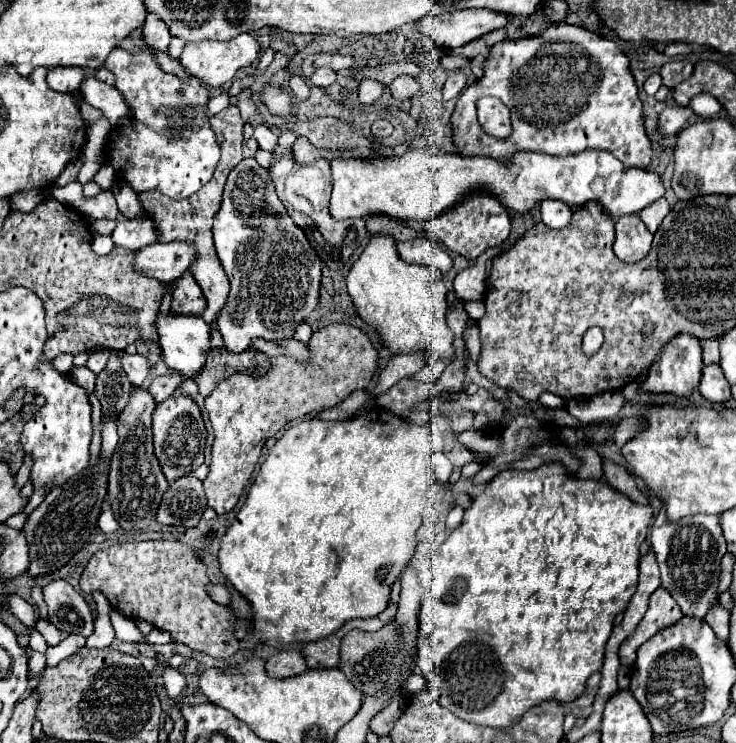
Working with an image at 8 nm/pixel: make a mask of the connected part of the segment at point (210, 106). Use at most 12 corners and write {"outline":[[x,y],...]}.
{"outline":[[227,93],[211,97],[207,103],[209,115],[231,105]]}

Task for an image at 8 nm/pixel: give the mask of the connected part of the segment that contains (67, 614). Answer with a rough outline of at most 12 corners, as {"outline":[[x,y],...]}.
{"outline":[[67,581],[43,587],[49,621],[89,637],[93,611]]}

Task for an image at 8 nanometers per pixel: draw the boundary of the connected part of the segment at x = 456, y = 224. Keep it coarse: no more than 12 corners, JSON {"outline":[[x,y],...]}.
{"outline":[[487,193],[427,223],[451,251],[477,259],[511,231]]}

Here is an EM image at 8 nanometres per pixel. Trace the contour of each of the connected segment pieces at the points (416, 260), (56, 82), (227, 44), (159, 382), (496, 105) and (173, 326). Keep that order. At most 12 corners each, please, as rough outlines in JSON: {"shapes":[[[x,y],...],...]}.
{"shapes":[[[417,237],[397,245],[405,263],[439,273],[453,267],[447,251]],[[53,67],[47,83],[53,91],[73,93],[85,73],[81,67]],[[249,33],[187,43],[181,65],[221,87],[259,59]],[[155,377],[147,391],[157,403],[169,399],[185,377]],[[493,97],[477,101],[479,123],[493,137],[511,131],[509,109]],[[167,313],[157,329],[167,367],[195,379],[211,347],[201,317]]]}

